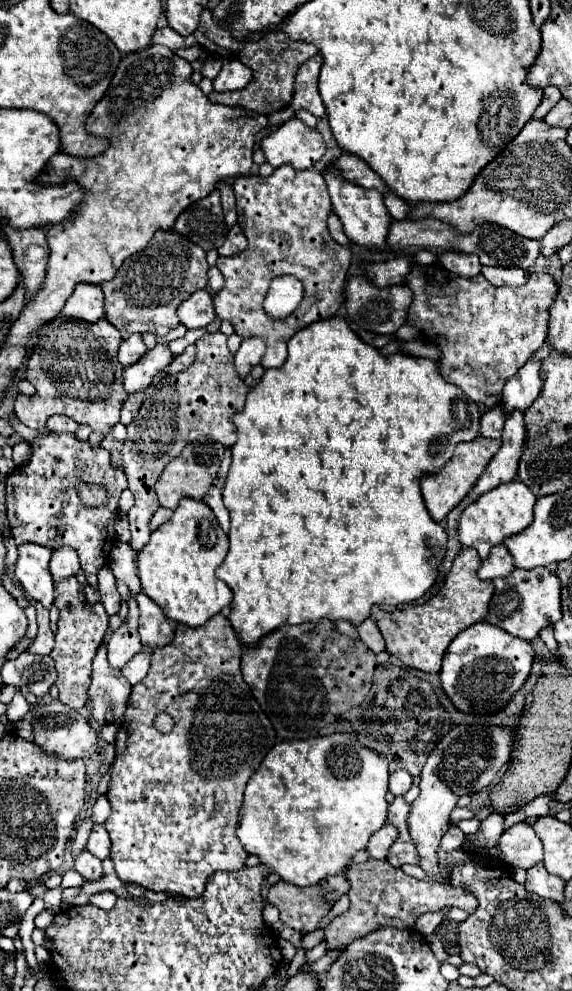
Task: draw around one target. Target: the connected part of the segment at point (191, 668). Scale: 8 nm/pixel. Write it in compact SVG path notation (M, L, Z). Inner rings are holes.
M221 614L209 618L199 628L179 624L177 632L175 632L175 640L163 648L157 648L151 654L151 668L149 668L147 676L139 684L133 686L131 702L127 706L127 712L119 724L119 732L115 738L117 754L115 754L115 760L111 766L111 780L109 780L109 790L107 790L107 800L111 804L111 816L103 824L111 838L111 860L115 864L115 872L121 878L121 882L125 882L125 884L131 882L131 884L143 886L145 890L153 890L153 892L169 892L173 896L199 898L205 892L205 886L207 886L207 880L211 874L215 874L219 870L245 868L245 860L249 854L245 852L245 848L239 844L239 838L235 836L239 808L243 804L243 792L245 792L247 780L253 776L255 768L259 768L259 764L263 762L263 756L267 756L267 752L275 746L277 736L275 736L275 730L273 730L269 718L259 708L259 704L255 702L255 698L251 694L251 688L247 686L247 682L241 676L241 668L239 668L241 654L243 654L243 648L241 648L239 640L235 638L235 632L233 632L229 620ZM161 712L167 712L173 718L175 728L169 734L163 734L155 728L155 716Z

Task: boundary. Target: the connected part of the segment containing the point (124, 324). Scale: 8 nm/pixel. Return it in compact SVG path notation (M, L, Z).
M159 230L145 250L125 260L111 282L101 284L105 292L105 318L121 332L123 340L131 334L145 332L165 336L179 324L175 314L179 304L193 292L207 288L207 270L209 264L199 246L191 244L185 236L179 236L173 230Z

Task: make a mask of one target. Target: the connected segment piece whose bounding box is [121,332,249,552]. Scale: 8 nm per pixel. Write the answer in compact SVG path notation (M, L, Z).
M213 332L213 334L205 334L199 340L199 352L195 358L195 364L191 368L187 368L181 374L167 374L167 372L159 372L153 380L153 384L149 384L145 388L145 402L143 408L139 410L137 418L127 426L127 436L129 440L125 440L123 444L123 458L121 458L121 468L129 480L129 490L135 496L135 506L129 510L129 530L131 530L131 548L135 552L139 552L147 542L149 542L149 522L155 514L155 510L159 508L159 500L155 494L155 482L161 476L161 472L165 470L165 466L179 456L179 452L183 450L183 446L187 446L189 442L193 442L197 436L213 436L217 442L221 442L223 446L233 446L237 440L237 428L233 424L233 416L235 412L241 412L245 406L245 396L249 392L249 386L237 376L235 364L233 364L233 356L227 350L227 336L223 332Z

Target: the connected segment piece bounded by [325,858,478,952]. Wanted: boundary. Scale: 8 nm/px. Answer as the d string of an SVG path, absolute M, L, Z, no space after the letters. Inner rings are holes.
M369 859L363 864L351 864L347 868L347 880L351 882L349 892L349 908L341 916L337 916L325 928L325 944L327 950L343 950L347 944L367 936L383 926L393 928L413 928L415 920L425 912L441 910L443 906L457 907L469 914L475 912L478 901L471 893L455 888L445 882L441 872L427 872L427 878L417 879L405 874L401 868L395 868L387 860Z

